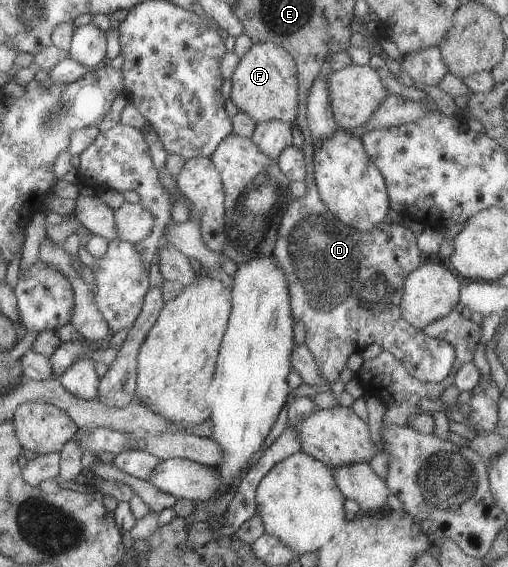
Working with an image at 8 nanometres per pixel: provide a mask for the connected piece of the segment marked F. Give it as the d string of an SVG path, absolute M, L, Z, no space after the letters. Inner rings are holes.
M272 42L252 44L239 58L230 78L231 101L238 111L247 113L256 124L268 120L280 120L290 125L294 123L296 105L299 101L297 69L290 54L282 47Z

